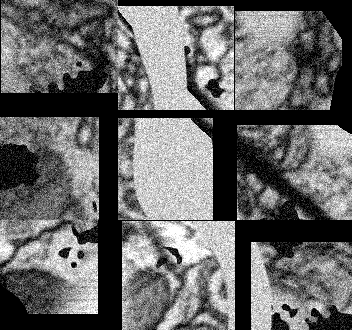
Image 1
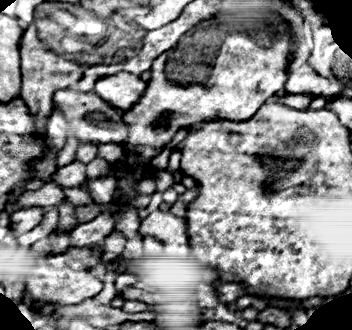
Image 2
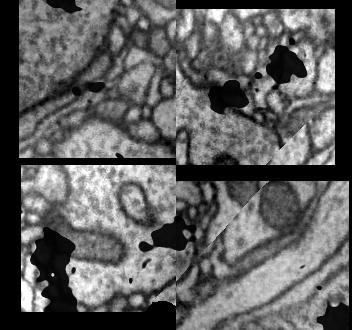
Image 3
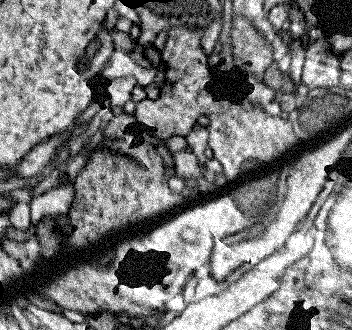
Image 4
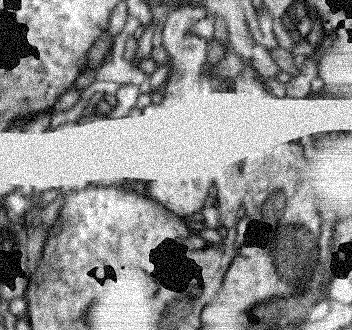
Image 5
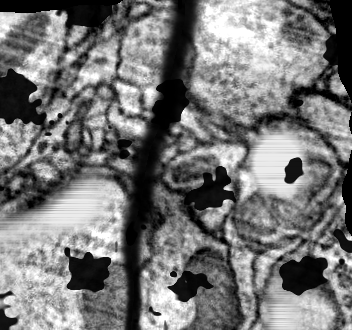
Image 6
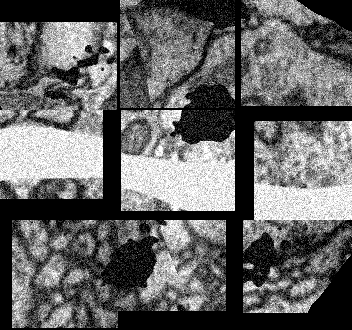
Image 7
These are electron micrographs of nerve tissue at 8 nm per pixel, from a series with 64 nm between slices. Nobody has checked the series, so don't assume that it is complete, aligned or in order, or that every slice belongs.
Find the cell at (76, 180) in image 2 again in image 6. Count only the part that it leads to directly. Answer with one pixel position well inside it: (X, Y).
(186, 117)

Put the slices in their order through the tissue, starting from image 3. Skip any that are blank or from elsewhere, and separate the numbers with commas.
3, 4, 5, 7, 2, 6, 1

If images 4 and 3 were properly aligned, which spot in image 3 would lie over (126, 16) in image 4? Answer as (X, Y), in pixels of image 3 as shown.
(136, 10)

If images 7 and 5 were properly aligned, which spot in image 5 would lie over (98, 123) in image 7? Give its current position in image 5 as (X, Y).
(287, 198)

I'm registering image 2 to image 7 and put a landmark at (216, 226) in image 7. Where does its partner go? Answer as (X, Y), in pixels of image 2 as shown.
(212, 249)

